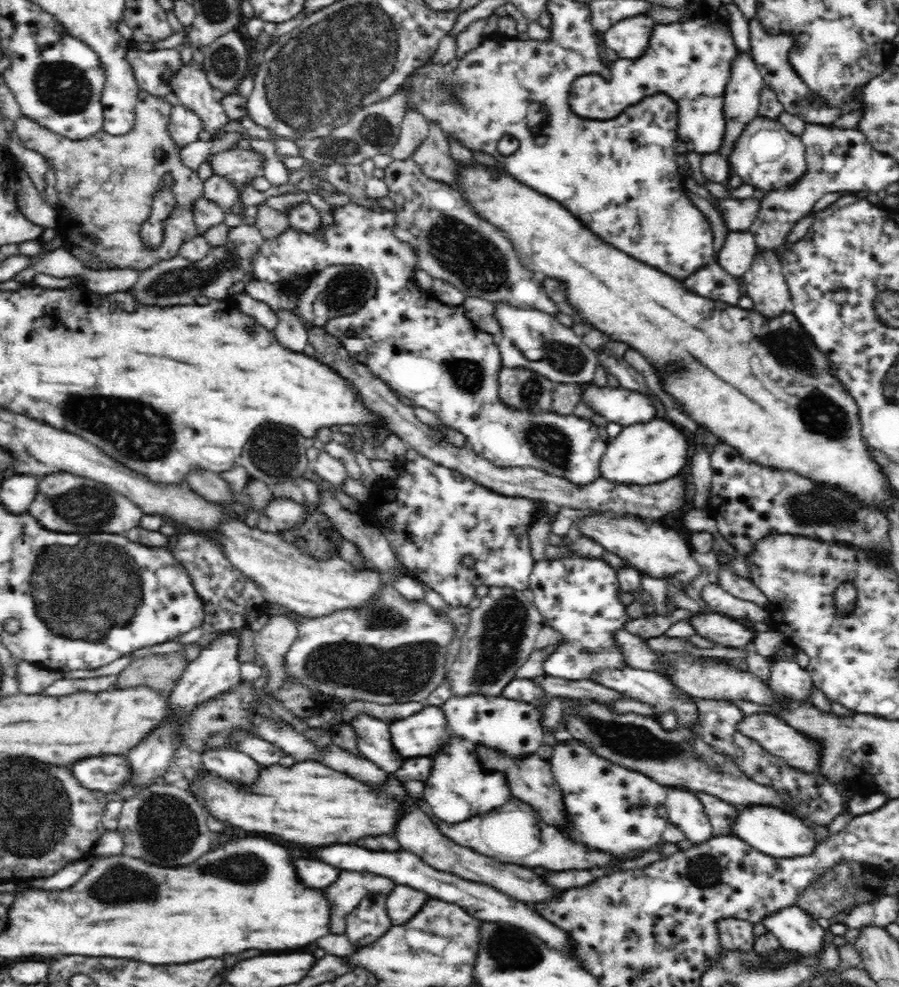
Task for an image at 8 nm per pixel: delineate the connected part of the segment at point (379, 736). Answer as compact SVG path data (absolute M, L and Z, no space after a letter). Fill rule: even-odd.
M356 713L350 720L344 721L354 730L356 746L364 757L373 760L379 768L391 775L398 772L404 759L396 757L392 749L388 722L368 713Z

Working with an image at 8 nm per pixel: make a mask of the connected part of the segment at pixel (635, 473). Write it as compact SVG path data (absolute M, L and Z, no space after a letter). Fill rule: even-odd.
M657 416L643 423L622 427L618 436L607 441L597 466L599 476L612 484L647 485L684 472L690 460L688 440L682 434L682 428L678 428L670 420L659 419Z

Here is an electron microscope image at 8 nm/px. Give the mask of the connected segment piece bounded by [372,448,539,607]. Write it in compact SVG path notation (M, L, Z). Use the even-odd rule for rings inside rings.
M410 448L398 465L397 477L384 494L384 512L376 512L376 520L372 520L372 524L381 528L379 522L382 519L394 519L391 531L384 528L381 530L389 539L397 560L406 565L414 578L426 583L428 588L440 594L452 607L468 606L474 598L476 588L482 585L506 585L514 591L529 588L535 560L531 555L527 528L533 514L539 511L537 501L501 495L475 483L456 469L436 464ZM464 556L474 558L472 567L462 565Z

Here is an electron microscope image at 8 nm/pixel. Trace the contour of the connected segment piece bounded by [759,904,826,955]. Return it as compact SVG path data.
M797 904L780 907L764 915L759 922L778 937L779 945L796 949L804 955L811 955L819 949L826 931L814 916Z

